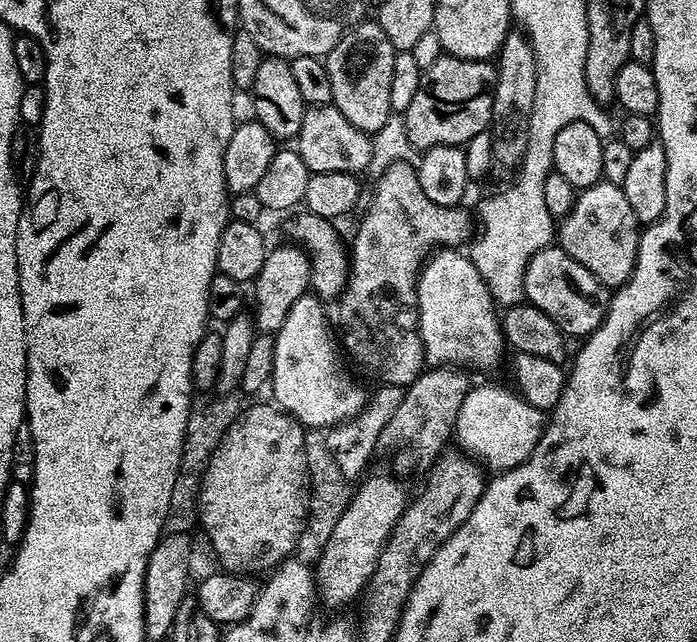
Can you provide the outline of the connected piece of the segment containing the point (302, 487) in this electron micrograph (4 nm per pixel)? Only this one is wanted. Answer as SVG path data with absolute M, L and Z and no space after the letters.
M256 404L241 411L228 427L223 442L214 450L200 485L198 520L202 531L212 539L219 567L225 573L252 574L250 572L260 572L263 568L275 569L295 553L296 539L308 515L310 481L304 453L305 429L295 417L268 404Z

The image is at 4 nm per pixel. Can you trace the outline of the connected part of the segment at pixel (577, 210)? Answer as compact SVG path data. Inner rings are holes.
M616 182L592 184L577 195L574 206L558 224L558 244L570 258L582 262L605 289L615 290L632 277L642 225L634 218L623 187Z

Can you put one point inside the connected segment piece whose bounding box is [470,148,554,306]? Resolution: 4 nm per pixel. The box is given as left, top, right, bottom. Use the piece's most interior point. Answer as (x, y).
(517, 225)

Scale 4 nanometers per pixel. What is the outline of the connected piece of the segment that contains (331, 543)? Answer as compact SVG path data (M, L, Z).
M392 476L365 477L344 512L333 521L330 539L312 568L317 599L330 610L350 603L363 593L376 569L377 559L398 518L410 503L410 492Z

